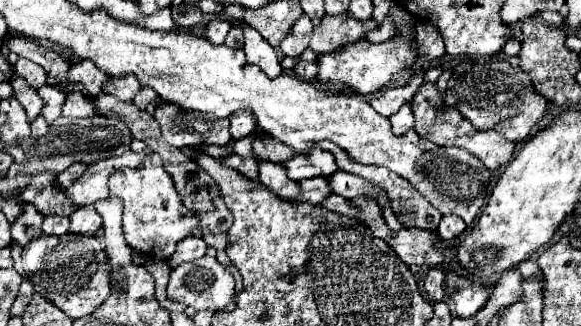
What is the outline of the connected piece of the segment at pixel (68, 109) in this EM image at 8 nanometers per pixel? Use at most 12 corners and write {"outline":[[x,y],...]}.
{"outline":[[69,93],[67,117],[93,117],[99,109],[83,93]]}

